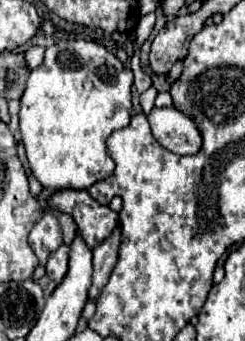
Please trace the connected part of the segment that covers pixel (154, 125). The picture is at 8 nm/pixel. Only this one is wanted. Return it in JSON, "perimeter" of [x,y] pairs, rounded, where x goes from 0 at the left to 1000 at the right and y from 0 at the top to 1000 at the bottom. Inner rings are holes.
{"perimeter":[[[624,317],[608,328],[624,405],[714,452],[796,452],[820,434],[820,393],[796,358],[722,317]]]}

